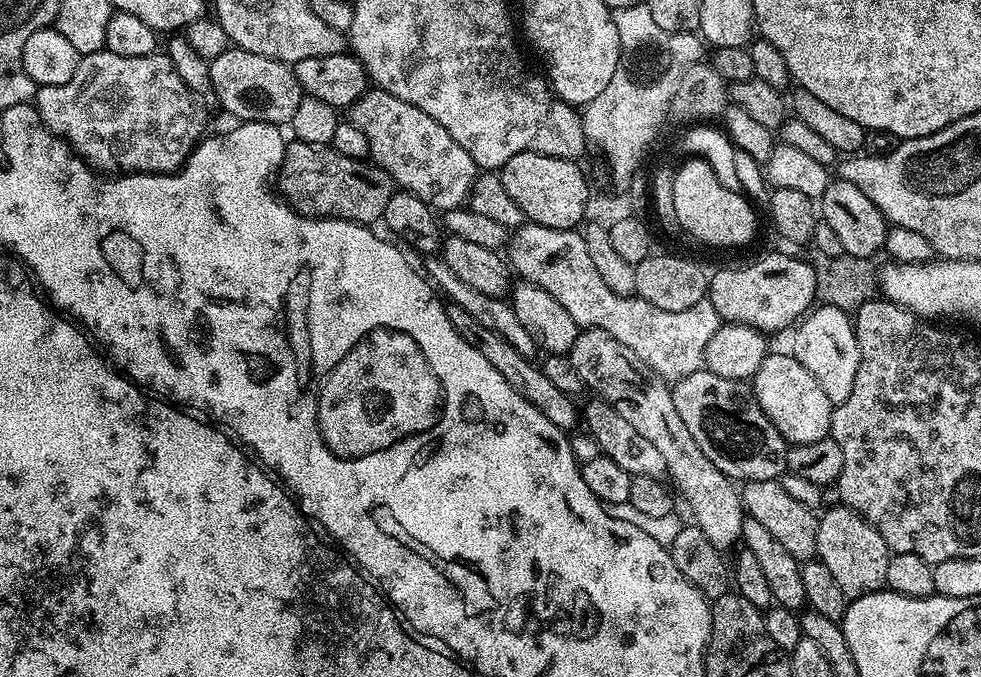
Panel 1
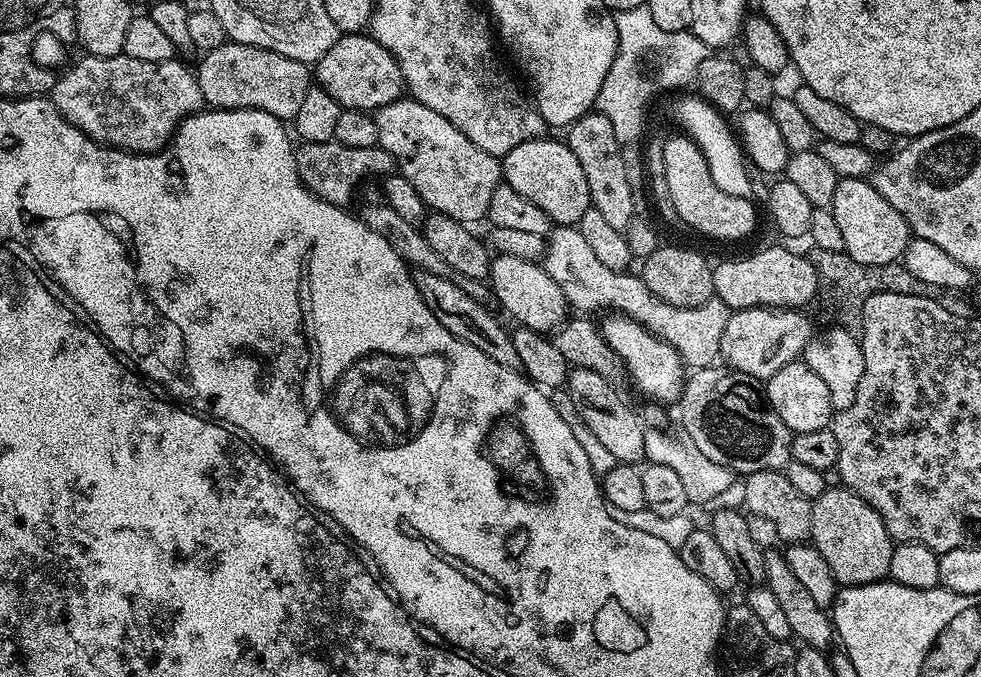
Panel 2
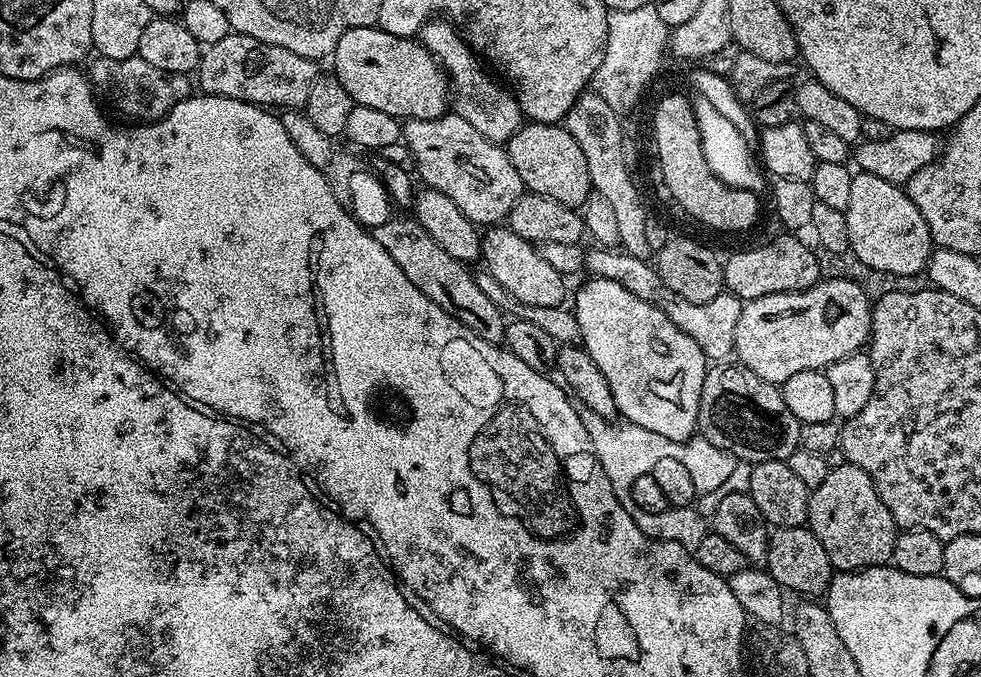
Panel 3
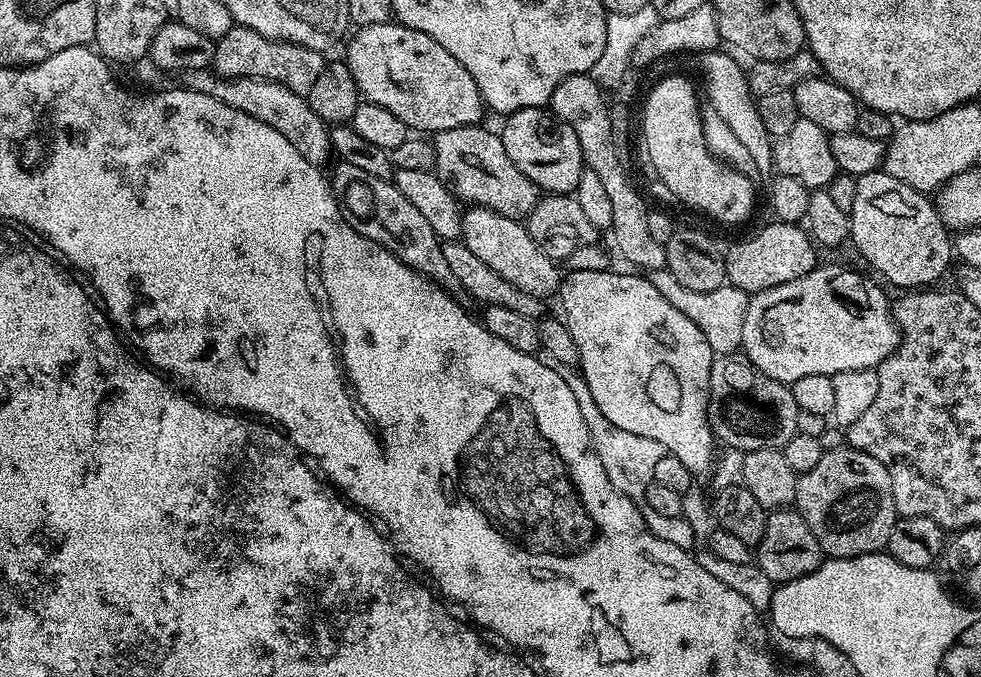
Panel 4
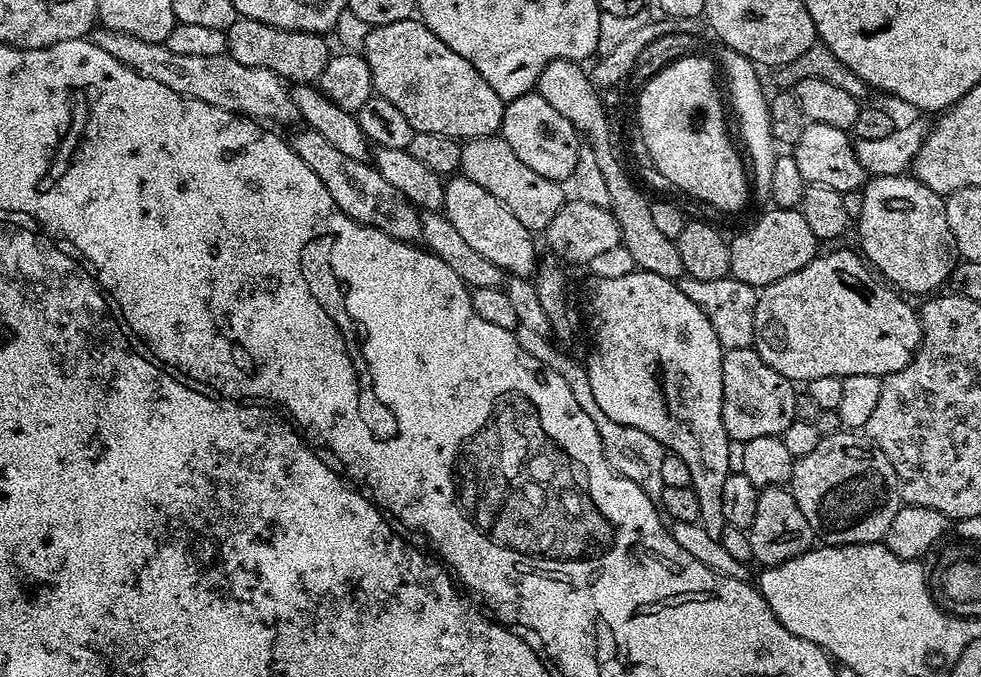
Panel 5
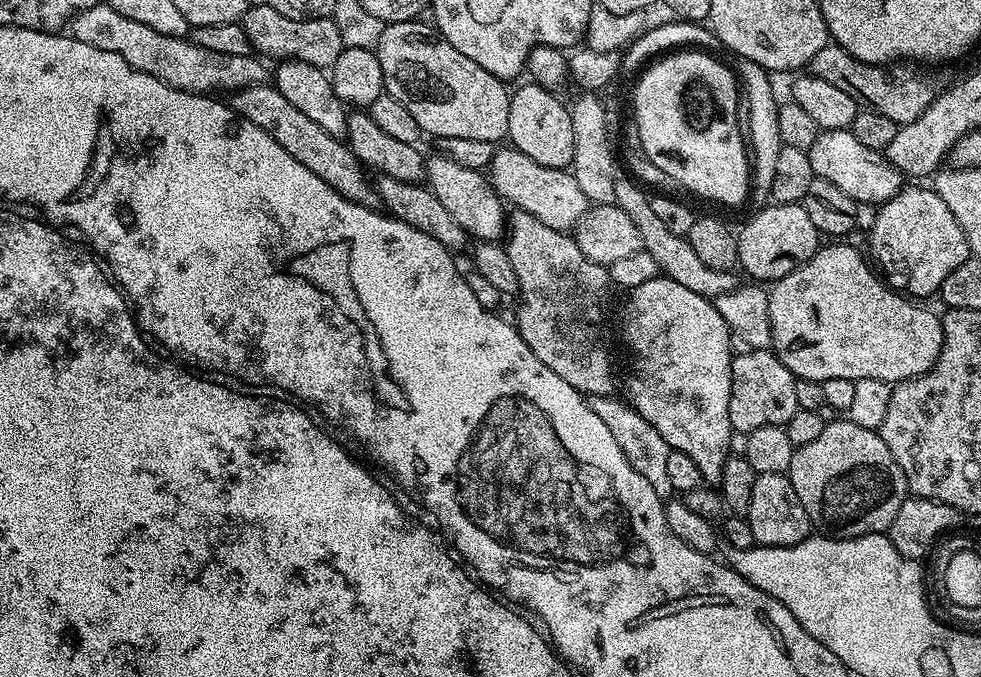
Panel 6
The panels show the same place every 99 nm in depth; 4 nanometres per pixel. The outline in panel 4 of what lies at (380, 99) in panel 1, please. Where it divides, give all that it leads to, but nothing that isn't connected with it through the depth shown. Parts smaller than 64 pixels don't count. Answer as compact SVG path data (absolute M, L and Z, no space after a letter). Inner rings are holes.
M471 124L435 133L435 171L455 192L457 201L468 206L489 208L511 220L523 221L536 205L536 184L530 182L530 178L526 178L526 174L522 174L514 162L510 162L499 135L484 127Z

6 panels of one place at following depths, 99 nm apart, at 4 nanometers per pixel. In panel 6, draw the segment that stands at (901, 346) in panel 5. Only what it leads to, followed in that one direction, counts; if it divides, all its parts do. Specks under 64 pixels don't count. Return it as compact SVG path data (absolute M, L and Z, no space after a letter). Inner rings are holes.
M832 242L829 248L828 245L822 246L806 263L771 285L768 292L771 351L775 352L776 357L791 370L797 380L823 382L830 378L850 378L855 381L878 378L895 385L901 380L909 380L911 376L926 374L942 350L944 325L941 317L923 308L920 305L923 303L913 303L907 295L889 287L873 271L869 261L860 257L858 249L844 243L848 242Z

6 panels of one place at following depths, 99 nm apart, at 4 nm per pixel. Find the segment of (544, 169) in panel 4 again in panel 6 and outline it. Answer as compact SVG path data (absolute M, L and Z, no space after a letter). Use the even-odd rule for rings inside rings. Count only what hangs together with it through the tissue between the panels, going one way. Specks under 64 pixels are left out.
M535 82L527 83L511 93L507 139L526 158L534 158L542 166L567 169L574 158L574 126L569 105L563 104L555 91Z

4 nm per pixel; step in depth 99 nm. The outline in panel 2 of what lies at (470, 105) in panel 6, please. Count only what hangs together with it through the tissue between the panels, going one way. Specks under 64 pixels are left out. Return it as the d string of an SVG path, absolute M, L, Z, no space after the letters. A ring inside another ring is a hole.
M370 34L341 35L340 39L334 42L334 46L330 46L330 50L326 50L326 54L322 54L322 58L316 61L314 80L319 88L326 90L326 94L330 94L330 98L334 98L334 102L340 104L341 109L357 108L359 112L372 112L401 99L406 92L398 62L390 54L390 50L379 44Z

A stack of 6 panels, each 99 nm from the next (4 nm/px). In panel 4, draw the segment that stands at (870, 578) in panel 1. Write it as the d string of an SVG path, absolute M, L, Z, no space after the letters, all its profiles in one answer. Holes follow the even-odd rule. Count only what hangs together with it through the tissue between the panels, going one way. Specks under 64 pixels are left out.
M847 446L829 447L818 458L814 470L799 473L794 508L810 526L821 553L828 558L885 551L890 530L894 530L898 519L887 466L878 458Z

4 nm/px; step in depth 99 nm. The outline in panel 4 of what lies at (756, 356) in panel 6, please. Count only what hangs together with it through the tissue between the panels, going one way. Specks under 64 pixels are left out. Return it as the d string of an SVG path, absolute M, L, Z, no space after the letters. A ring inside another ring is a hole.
M720 354L712 361L710 370L710 390L708 391L708 421L712 423L712 433L725 449L736 448L738 451L753 452L767 448L781 450L795 436L796 423L800 407L794 402L794 394L789 385L774 378L764 376L743 354Z

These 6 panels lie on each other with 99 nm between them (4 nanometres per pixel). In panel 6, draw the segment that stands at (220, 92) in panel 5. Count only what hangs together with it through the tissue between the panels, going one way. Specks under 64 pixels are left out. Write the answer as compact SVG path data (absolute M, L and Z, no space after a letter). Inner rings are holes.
M98 2L73 16L70 34L78 42L86 42L86 46L98 46L98 50L118 54L130 66L134 66L134 70L142 70L142 74L150 74L158 78L158 82L166 82L166 86L183 92L231 94L265 83L266 80L264 68L259 64L261 61L255 55L217 54L215 50L198 46L191 38L158 34L158 30L150 30L150 26L142 26L142 22L134 22L134 18L118 14L118 10L106 2Z

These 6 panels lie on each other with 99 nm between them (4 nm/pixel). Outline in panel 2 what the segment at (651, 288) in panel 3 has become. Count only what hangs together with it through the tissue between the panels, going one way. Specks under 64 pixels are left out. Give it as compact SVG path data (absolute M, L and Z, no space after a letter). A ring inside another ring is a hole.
M560 226L547 237L542 267L558 286L562 286L562 294L566 294L569 309L580 314L596 314L599 308L608 308L613 313L636 320L646 330L650 330L658 338L662 338L682 359L689 369L711 368L720 356L722 330L726 330L726 322L730 309L721 300L715 298L706 301L702 306L683 308L670 306L670 302L662 302L646 286L639 275L631 271L615 272L610 266L594 255L586 238L582 238L579 227Z

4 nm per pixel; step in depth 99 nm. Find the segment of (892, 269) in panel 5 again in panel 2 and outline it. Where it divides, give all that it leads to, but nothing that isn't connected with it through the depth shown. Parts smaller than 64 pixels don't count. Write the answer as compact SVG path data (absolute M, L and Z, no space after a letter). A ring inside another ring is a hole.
M839 179L831 209L842 234L844 252L856 263L882 266L899 261L908 243L914 239L906 218L902 218L902 214L898 214L898 210L894 210L894 206L890 206L867 179Z

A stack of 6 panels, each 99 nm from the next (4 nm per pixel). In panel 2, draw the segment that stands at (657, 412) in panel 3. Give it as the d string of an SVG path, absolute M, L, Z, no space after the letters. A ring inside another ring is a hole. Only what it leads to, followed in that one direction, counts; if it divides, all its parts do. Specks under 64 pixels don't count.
M619 314L605 316L608 317L599 321L600 333L616 352L623 371L625 373L628 371L628 376L636 383L637 390L652 400L661 400L664 404L670 403L671 400L672 403L679 401L680 394L684 391L686 365L674 350L674 346L670 346L662 338L643 328L636 320L630 320Z

